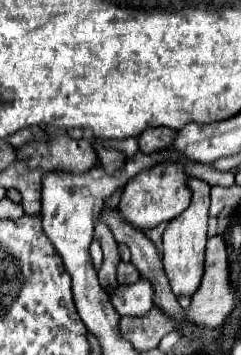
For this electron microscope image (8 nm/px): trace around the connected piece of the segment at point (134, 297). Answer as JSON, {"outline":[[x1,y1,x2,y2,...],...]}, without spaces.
{"outline":[[139,278,135,284,117,286,111,294,111,304,119,316,145,316,153,308,153,286]]}

